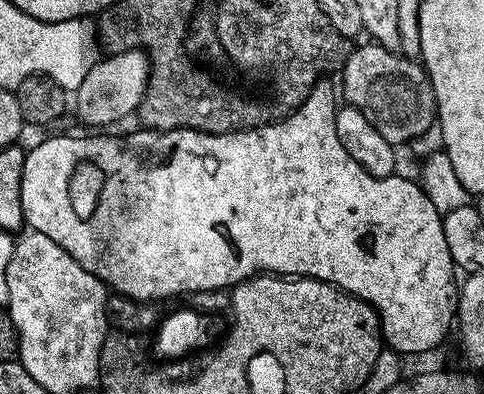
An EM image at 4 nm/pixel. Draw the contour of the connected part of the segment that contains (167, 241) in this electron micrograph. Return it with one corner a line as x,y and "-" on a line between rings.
322,89
316,90
312,98
308,99
306,104
298,111
292,112
290,115
279,119
278,121
265,127
252,127
249,131
230,131
229,133
221,133
214,135
213,133
205,133
204,131
194,131
188,127
175,127
172,131
148,131
146,129
138,129
132,135
107,135
111,133
87,133
91,135
55,135
52,139
47,139
44,143
39,143
35,148
30,148
25,157
25,165
23,166
23,180
21,181
21,205
23,206
23,221
30,230
37,233
45,233
45,237
49,237
49,241
57,241
57,245
61,245
61,249
65,249
65,253
69,253
69,257
73,257
73,261
77,261
77,265
81,265
89,273
93,273
98,277
104,285
112,292
124,295
130,299
137,299
141,303
151,303
155,299
171,299
174,295
194,296
196,291
223,291
235,286
236,283
244,283
246,279
260,273
270,273
272,275
281,275
284,277
302,277
305,279
319,279
323,283
329,283
333,287
339,288
340,291
346,291
349,295
356,295
359,299
363,299
366,303
370,303
375,308
375,312
379,315
379,326
383,329
383,337
386,346
390,350
398,353
400,356
419,355
422,351
431,351
443,338
447,335
447,330
452,330
453,324
457,319
457,311
453,306
459,302
458,292
453,291
453,283
451,287
451,271
453,272
453,264
451,262
451,254
449,253
449,245
443,243
443,221
437,217
435,206
427,202
427,195
423,192
422,186
418,182
415,183
411,179
402,179
399,173
394,175
386,175
385,177
377,177
371,175
361,165
357,165
357,161
353,161
353,157
349,157
349,153
345,153
345,145
341,145
341,137
337,137
337,121
331,107
331,95

